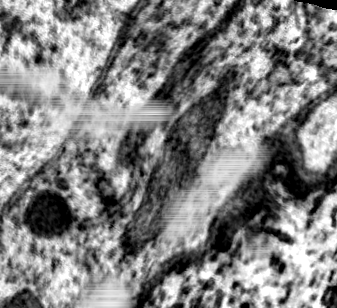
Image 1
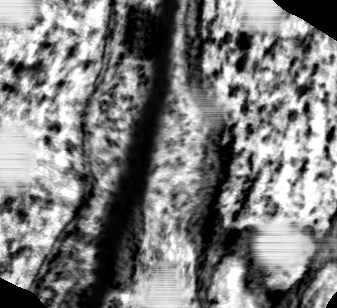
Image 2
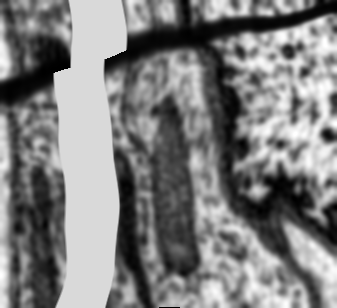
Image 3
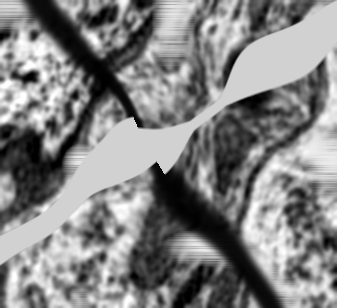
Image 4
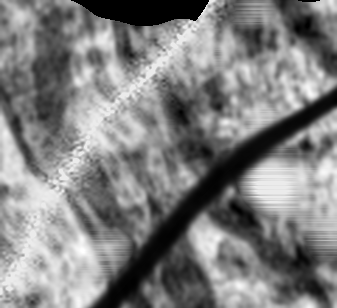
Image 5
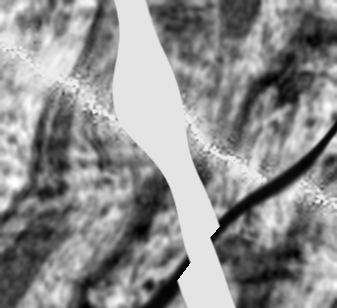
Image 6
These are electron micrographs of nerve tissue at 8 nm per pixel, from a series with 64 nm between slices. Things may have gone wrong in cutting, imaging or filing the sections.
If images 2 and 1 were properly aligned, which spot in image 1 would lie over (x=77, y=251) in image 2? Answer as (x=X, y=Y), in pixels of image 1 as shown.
(x=149, y=24)

